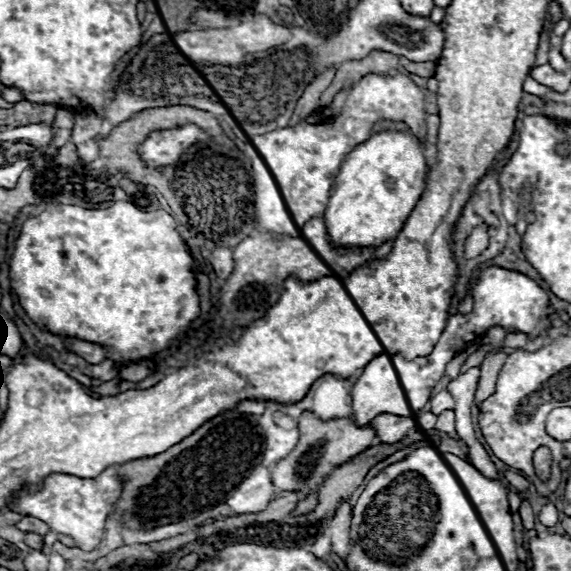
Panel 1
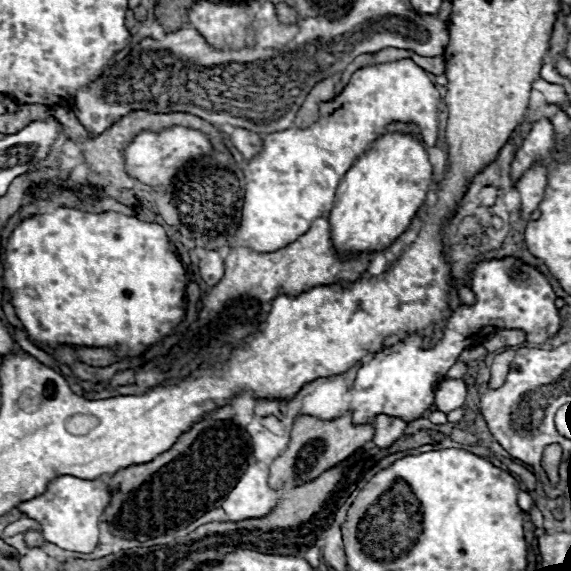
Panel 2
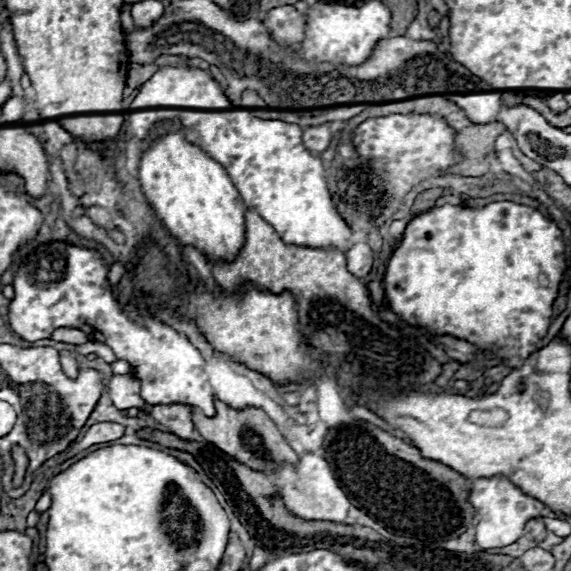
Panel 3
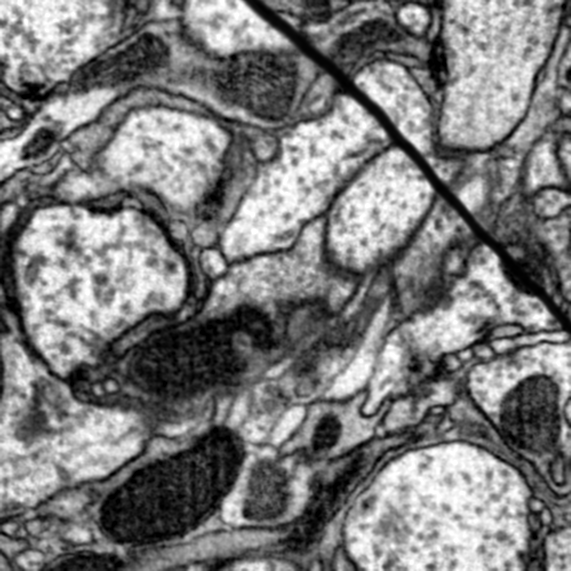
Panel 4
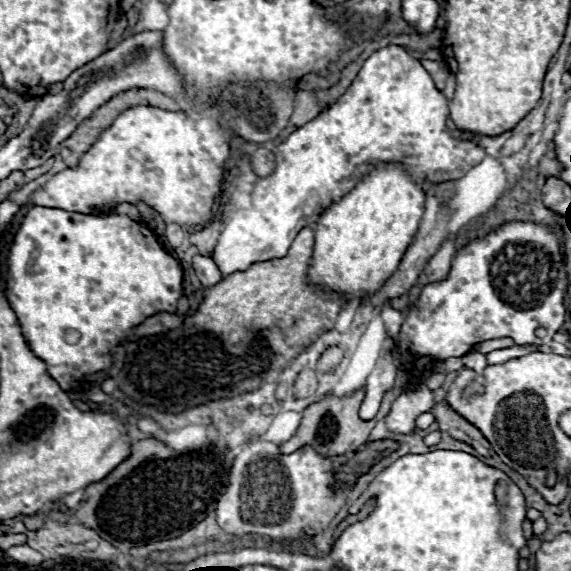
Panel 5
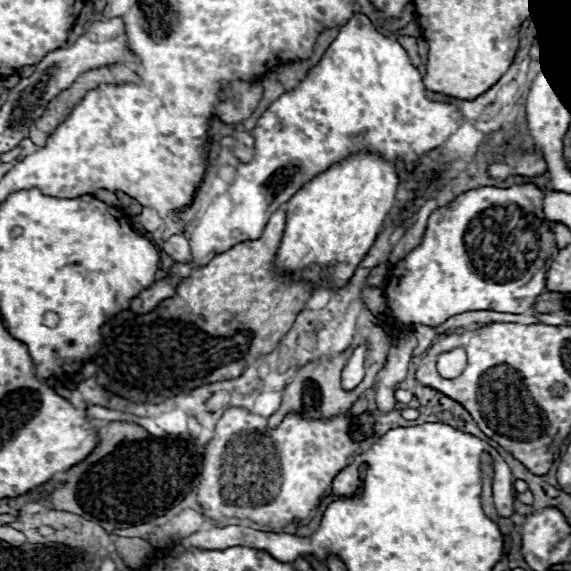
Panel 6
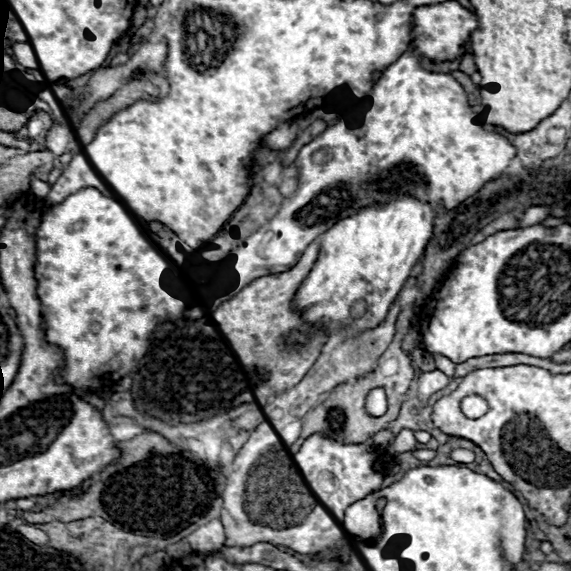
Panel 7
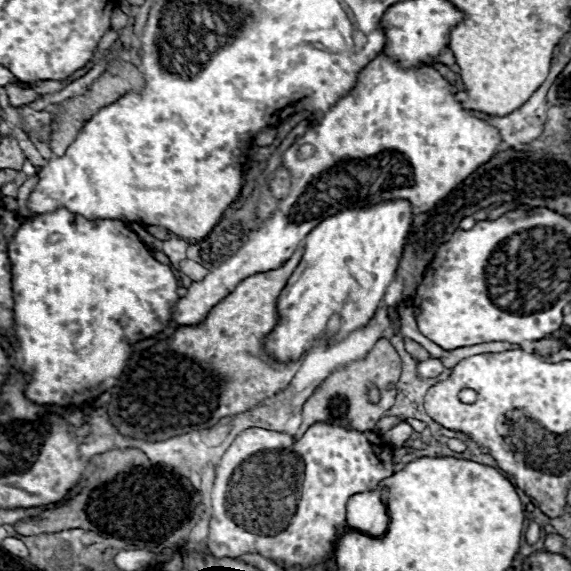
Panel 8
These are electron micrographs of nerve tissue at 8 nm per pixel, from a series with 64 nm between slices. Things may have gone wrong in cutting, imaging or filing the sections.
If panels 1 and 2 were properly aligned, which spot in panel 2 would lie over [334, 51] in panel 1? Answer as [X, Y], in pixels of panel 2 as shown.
[344, 45]

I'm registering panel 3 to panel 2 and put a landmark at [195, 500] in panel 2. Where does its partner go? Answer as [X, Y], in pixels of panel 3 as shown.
[375, 496]

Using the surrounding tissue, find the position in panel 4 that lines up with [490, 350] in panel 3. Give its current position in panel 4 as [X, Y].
[83, 352]

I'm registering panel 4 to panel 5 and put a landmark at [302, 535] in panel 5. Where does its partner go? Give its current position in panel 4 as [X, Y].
[304, 533]

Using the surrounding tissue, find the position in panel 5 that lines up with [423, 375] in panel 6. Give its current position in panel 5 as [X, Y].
[442, 403]

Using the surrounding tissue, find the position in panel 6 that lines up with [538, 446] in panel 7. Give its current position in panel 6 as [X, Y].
[516, 402]

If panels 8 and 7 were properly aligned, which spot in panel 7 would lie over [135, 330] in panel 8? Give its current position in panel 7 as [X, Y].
[160, 318]

